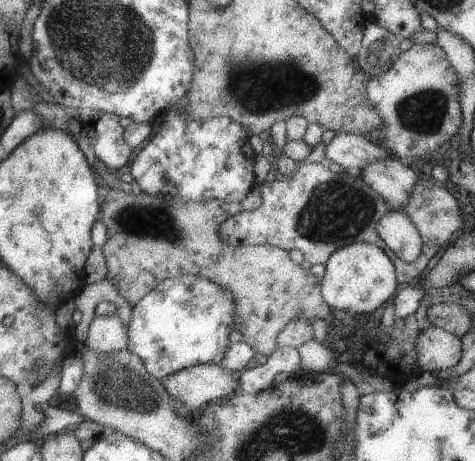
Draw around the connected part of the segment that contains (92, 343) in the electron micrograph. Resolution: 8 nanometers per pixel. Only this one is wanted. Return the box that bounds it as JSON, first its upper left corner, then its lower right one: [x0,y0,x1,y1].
[85,315,128,354]

